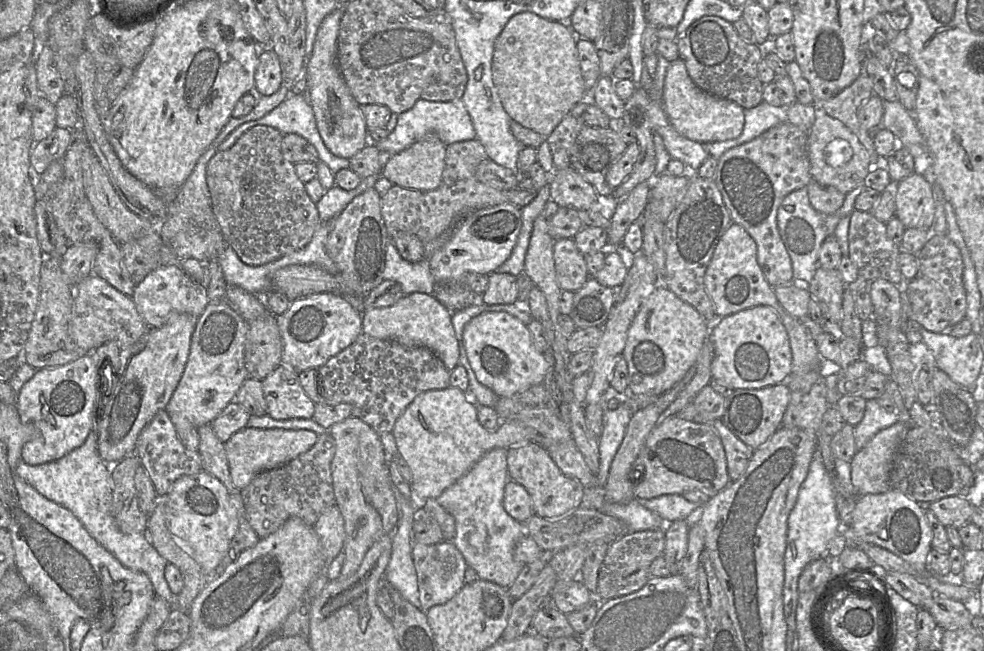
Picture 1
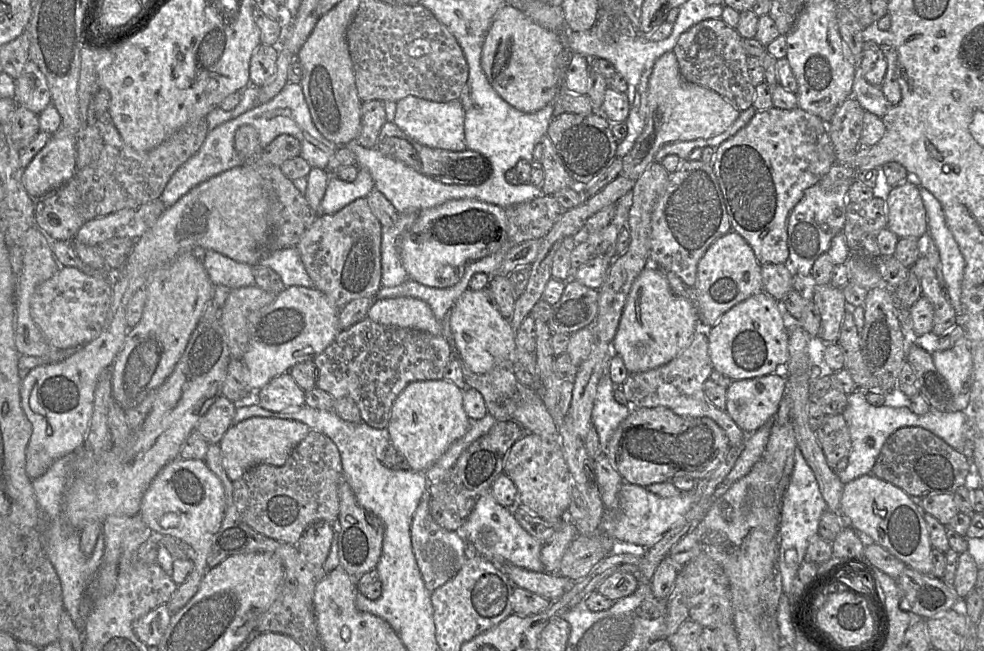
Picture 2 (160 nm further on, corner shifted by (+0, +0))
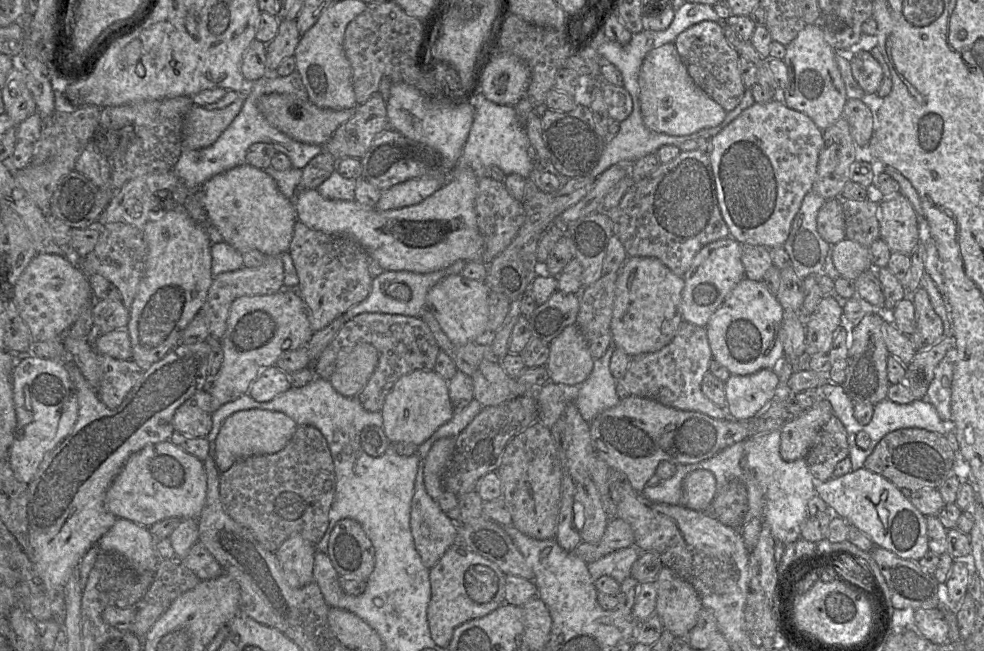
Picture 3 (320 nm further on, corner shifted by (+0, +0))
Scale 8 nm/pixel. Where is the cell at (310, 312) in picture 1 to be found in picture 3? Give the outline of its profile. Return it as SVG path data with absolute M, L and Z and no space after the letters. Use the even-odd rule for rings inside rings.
M281 289L268 295L236 298L230 306L226 332L220 340L223 350L221 368L204 389L211 396L212 412L248 394L264 369L276 365L285 351L307 346L313 333L306 305L298 291Z

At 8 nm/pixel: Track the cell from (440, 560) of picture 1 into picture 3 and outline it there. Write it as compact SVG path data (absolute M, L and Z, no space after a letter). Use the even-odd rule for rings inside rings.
M425 459L419 461L418 472L411 502L410 528L415 548L424 566L430 570L445 554L448 548L458 540L458 525L451 521L426 491L424 484Z

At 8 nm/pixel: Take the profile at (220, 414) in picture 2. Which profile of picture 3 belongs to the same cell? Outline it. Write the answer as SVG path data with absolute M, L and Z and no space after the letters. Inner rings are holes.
M204 389L196 391L181 404L173 416L173 427L189 437L206 438L212 428L211 396Z

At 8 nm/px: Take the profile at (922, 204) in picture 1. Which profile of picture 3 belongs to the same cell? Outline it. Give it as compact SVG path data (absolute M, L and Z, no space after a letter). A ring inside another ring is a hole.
M898 191L884 196L878 208L880 237L891 252L910 255L920 241L919 222L910 201Z

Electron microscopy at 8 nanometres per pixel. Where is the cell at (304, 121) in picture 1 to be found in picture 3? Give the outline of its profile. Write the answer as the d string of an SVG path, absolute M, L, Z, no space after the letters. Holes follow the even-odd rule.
M293 73L289 78L280 79L277 82L249 83L247 85L247 98L240 113L219 136L216 142L211 146L198 150L183 149L172 170L189 190L196 190L211 177L245 164L249 147L258 142L272 144L277 152L284 153L289 157L293 167L302 170L311 159L324 151L323 145L299 142L268 123L259 111L257 102L261 96L270 93L287 93L293 94L298 98L308 99L306 88L301 85L300 77L297 73Z

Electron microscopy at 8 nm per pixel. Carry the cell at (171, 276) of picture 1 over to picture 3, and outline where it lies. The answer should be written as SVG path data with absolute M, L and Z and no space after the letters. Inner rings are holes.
M94 300L92 316L93 327L87 338L90 342L97 335L126 328L130 311L124 306L122 300Z

